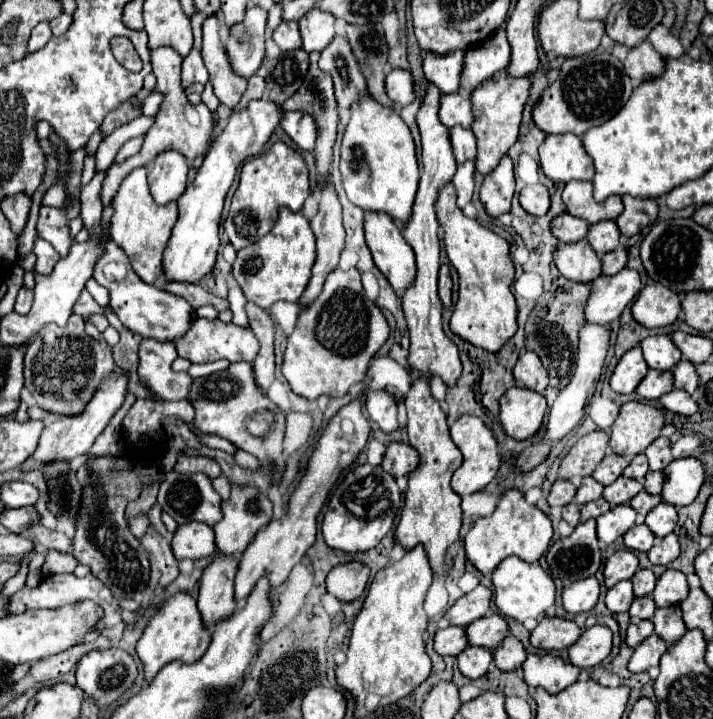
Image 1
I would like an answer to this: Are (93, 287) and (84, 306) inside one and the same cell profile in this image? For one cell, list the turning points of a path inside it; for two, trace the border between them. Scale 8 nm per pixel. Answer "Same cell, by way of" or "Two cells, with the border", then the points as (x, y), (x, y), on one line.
Two cells, with the border (85, 288), (86, 290), (88, 290), (88, 292), (90, 292), (92, 298), (94, 298), (94, 300), (100, 306), (106, 307), (110, 305)

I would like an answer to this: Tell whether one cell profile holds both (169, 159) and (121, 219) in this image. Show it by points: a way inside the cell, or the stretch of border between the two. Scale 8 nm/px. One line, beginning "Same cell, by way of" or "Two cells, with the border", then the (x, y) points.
Two cells, with the border (150, 166), (147, 183), (150, 194), (152, 194), (156, 204), (166, 205), (176, 202)

